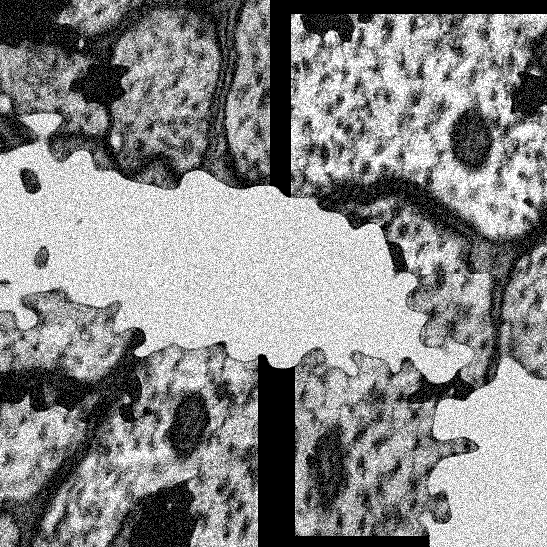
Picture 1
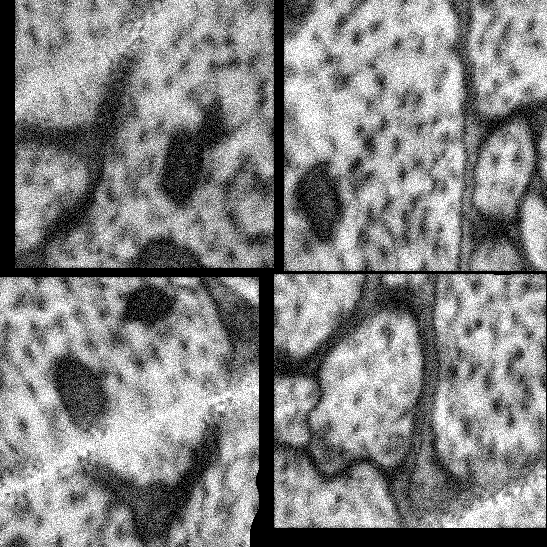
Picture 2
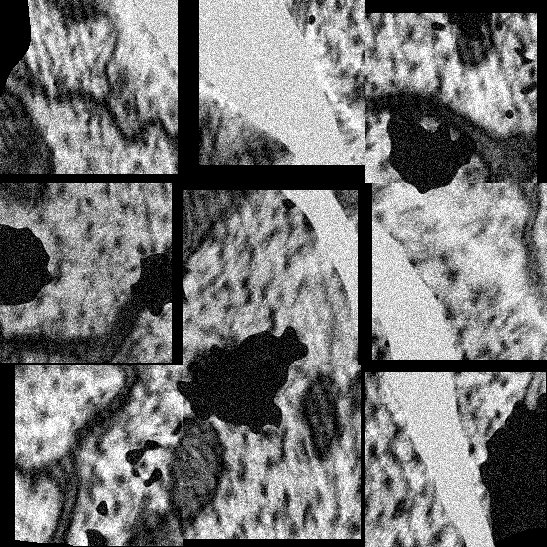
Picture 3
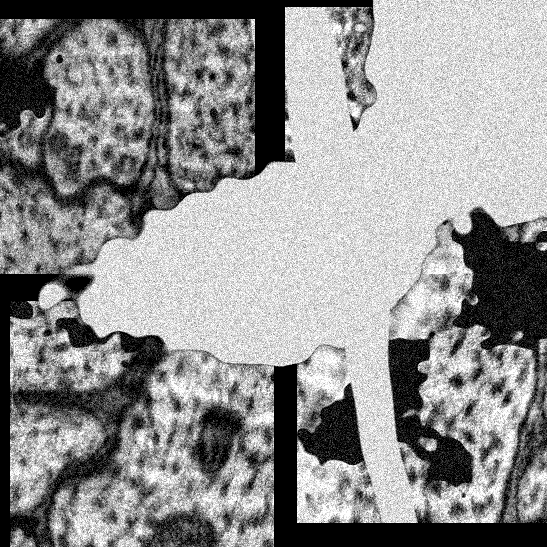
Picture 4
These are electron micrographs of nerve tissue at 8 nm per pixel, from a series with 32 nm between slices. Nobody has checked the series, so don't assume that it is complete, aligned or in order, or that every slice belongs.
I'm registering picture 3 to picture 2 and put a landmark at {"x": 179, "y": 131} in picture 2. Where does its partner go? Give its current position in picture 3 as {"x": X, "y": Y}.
{"x": 202, "y": 353}

